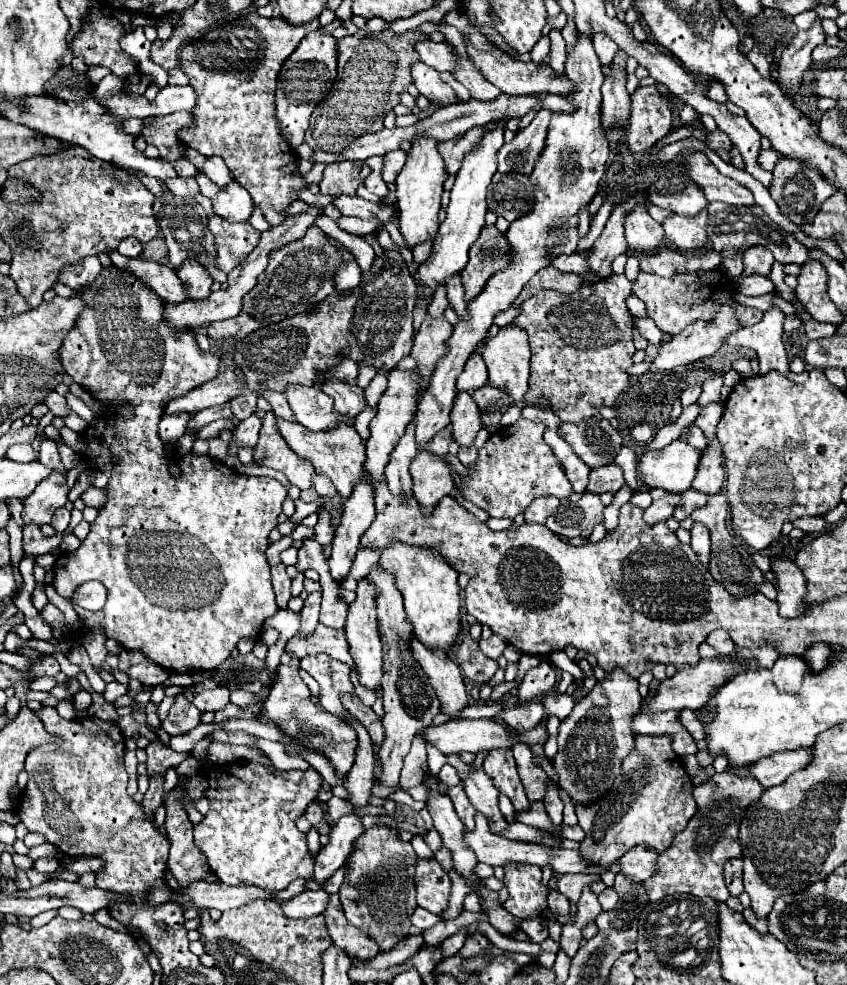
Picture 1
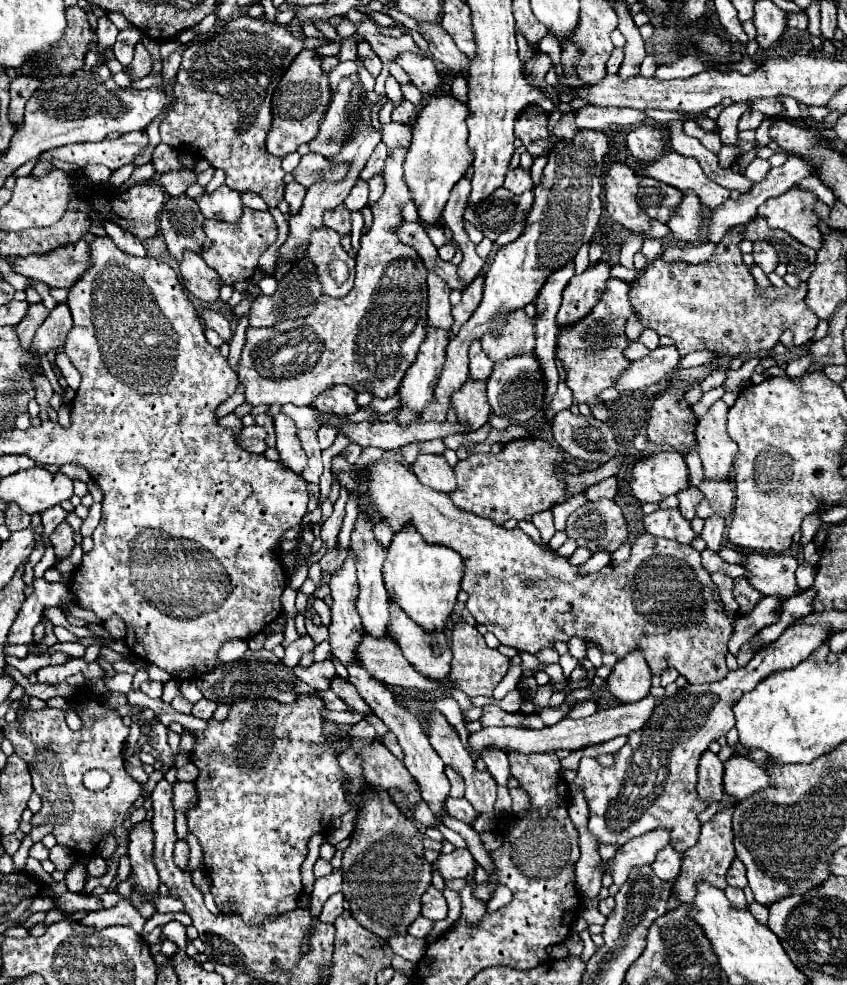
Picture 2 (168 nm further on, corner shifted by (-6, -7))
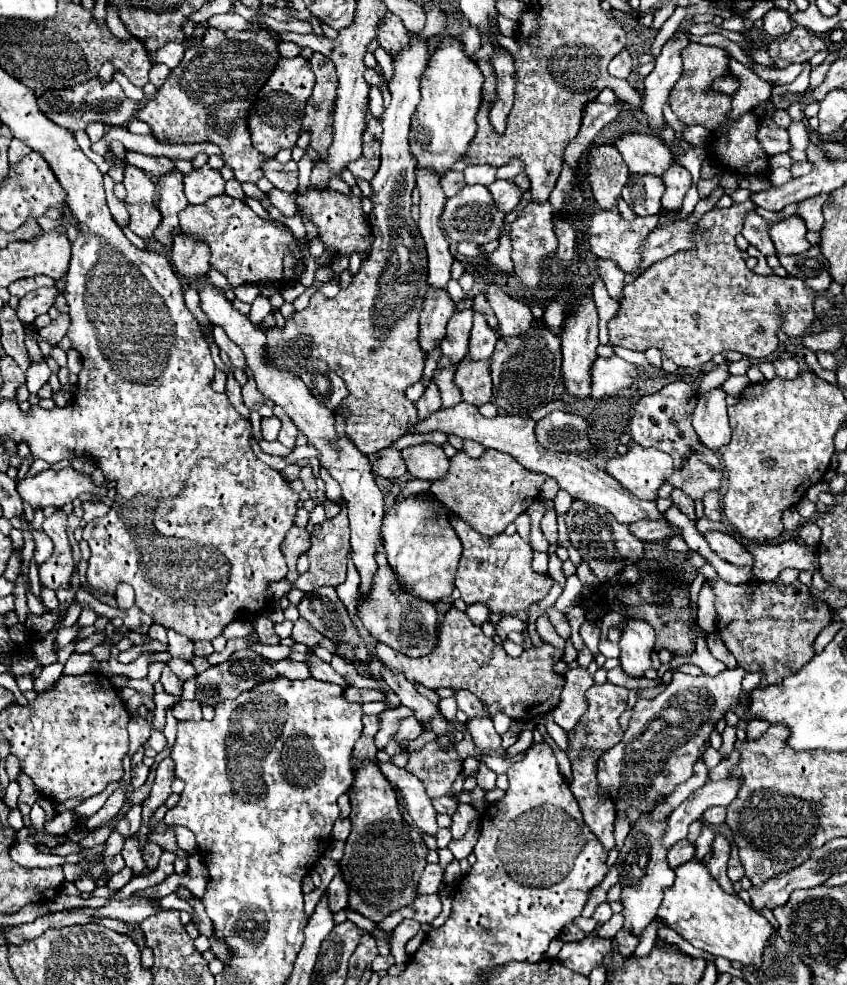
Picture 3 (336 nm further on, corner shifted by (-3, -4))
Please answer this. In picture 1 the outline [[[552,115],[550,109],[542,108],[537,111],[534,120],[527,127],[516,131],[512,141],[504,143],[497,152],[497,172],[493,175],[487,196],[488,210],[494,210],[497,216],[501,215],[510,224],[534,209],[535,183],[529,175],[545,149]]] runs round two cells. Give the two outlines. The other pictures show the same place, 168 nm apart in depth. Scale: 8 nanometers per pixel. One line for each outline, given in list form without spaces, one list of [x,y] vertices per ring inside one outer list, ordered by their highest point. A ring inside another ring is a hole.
[[[542,108],[531,123],[515,132],[510,143],[504,143],[497,152],[497,172],[530,175],[546,146],[553,112]]]
[[[499,173],[493,175],[487,196],[488,210],[494,210],[497,216],[502,216],[511,224],[516,219],[528,215],[535,206],[535,183],[528,175],[521,173]]]

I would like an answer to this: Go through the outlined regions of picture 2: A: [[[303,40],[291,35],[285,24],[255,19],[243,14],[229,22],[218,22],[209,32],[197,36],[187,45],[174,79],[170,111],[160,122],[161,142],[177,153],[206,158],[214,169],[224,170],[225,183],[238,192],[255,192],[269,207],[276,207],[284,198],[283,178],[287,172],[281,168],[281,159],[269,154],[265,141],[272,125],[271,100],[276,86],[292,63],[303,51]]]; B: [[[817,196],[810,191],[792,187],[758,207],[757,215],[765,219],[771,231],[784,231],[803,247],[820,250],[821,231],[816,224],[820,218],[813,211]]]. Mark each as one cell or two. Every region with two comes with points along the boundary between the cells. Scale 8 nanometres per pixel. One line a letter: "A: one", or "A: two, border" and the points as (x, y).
A: one
B: one

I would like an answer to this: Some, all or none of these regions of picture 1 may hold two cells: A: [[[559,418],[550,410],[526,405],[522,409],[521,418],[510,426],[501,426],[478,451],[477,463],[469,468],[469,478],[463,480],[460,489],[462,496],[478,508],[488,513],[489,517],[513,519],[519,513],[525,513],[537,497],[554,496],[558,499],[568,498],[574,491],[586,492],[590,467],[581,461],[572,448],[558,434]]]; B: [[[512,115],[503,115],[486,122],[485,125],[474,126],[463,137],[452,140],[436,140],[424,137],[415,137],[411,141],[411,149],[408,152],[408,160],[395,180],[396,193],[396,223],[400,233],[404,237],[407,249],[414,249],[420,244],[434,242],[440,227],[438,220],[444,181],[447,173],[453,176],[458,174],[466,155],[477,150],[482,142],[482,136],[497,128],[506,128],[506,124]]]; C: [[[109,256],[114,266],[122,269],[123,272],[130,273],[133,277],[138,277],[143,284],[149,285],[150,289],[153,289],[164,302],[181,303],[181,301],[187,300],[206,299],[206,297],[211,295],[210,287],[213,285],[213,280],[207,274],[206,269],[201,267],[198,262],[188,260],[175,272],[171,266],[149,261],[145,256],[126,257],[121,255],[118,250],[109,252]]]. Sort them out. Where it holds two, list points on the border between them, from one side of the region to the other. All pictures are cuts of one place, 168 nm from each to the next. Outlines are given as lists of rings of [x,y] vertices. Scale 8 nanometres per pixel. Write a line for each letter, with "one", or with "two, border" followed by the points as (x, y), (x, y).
A: two, border (521, 418), (529, 418), (543, 424), (542, 438), (574, 490)
B: two, border (437, 140), (436, 148), (447, 172)
C: two, border (177, 272), (177, 277), (189, 299)

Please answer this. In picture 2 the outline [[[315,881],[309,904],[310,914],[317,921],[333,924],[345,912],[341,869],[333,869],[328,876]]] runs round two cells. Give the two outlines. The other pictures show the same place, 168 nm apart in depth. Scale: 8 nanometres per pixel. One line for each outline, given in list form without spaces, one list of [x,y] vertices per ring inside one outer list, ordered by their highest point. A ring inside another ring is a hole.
[[[333,869],[328,876],[316,879],[311,892],[311,903],[309,911],[315,920],[319,921],[324,903],[330,896],[342,891],[342,872],[341,869]]]
[[[337,892],[328,898],[328,901],[324,903],[322,913],[320,914],[319,921],[324,923],[333,924],[334,921],[345,912],[343,905],[345,898],[343,892]]]

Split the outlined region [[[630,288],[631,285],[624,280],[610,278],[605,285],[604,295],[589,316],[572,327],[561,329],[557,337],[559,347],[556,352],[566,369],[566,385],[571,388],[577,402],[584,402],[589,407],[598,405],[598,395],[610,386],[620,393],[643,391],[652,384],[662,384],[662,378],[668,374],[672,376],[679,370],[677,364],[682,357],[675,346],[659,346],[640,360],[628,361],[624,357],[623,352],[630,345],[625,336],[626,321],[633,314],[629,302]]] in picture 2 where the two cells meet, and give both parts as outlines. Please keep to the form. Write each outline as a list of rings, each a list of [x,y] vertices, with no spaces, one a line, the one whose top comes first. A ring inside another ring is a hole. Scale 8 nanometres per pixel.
[[[612,277],[607,281],[604,295],[580,323],[561,329],[557,337],[556,350],[566,369],[566,385],[571,388],[577,402],[586,403],[589,407],[600,403],[597,398],[602,390],[614,386],[616,379],[628,368],[630,361],[624,357],[624,350],[629,347],[625,336],[626,321],[633,314],[629,302],[631,285],[624,280]]]
[[[659,346],[644,358],[630,361],[628,368],[620,373],[613,387],[620,393],[627,393],[643,391],[652,384],[662,384],[662,378],[666,378],[668,374],[672,376],[679,370],[677,364],[681,358],[675,346]]]

